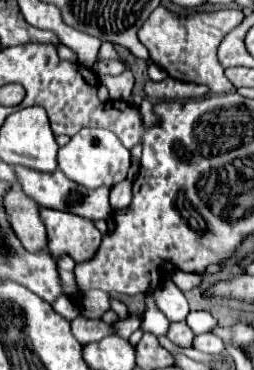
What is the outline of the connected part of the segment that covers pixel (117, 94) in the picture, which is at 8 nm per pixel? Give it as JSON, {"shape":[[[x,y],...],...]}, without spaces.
{"shape":[[[127,70],[119,76],[101,76],[101,84],[107,86],[113,100],[129,100],[133,90],[133,74]]]}

